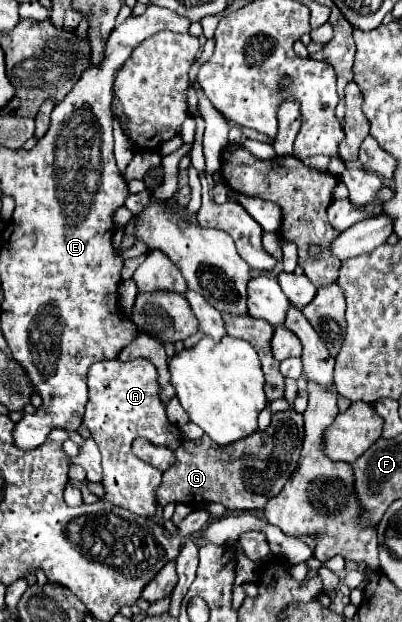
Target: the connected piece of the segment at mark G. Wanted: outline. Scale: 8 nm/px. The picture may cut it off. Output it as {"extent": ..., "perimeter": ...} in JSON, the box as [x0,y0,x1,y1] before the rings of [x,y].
{"extent":[156,410,302,512],"perimeter":[[[290,410],[274,414],[266,432],[254,432],[228,448],[216,450],[212,440],[204,434],[198,442],[190,442],[194,448],[186,448],[182,444],[174,450],[176,462],[164,472],[162,484],[156,488],[156,502],[160,506],[166,506],[168,502],[184,502],[190,506],[222,502],[232,512],[264,508],[264,504],[284,488],[286,480],[294,472],[302,448],[302,438],[302,414]]]}

